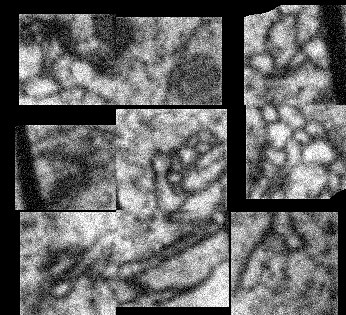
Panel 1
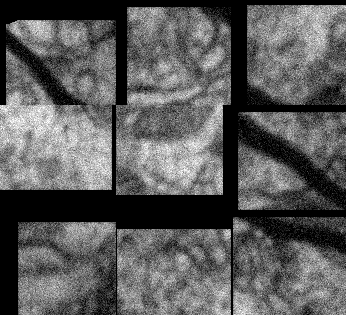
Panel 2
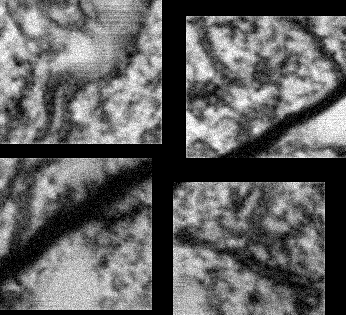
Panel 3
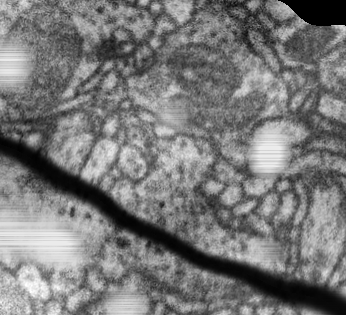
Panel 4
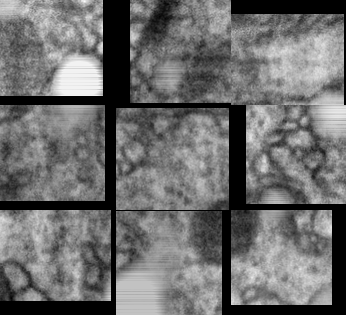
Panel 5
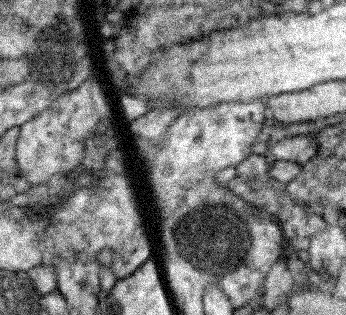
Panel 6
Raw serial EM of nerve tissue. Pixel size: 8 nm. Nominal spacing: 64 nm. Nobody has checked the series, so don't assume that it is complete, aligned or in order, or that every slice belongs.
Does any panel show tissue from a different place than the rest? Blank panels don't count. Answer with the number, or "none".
3

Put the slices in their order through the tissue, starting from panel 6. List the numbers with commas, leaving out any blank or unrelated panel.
6, 1, 5, 2, 4

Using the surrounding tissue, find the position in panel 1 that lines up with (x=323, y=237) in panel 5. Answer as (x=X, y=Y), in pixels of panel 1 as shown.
(x=26, y=45)

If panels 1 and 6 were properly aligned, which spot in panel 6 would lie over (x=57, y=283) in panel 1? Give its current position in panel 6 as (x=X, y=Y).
(x=58, y=186)

